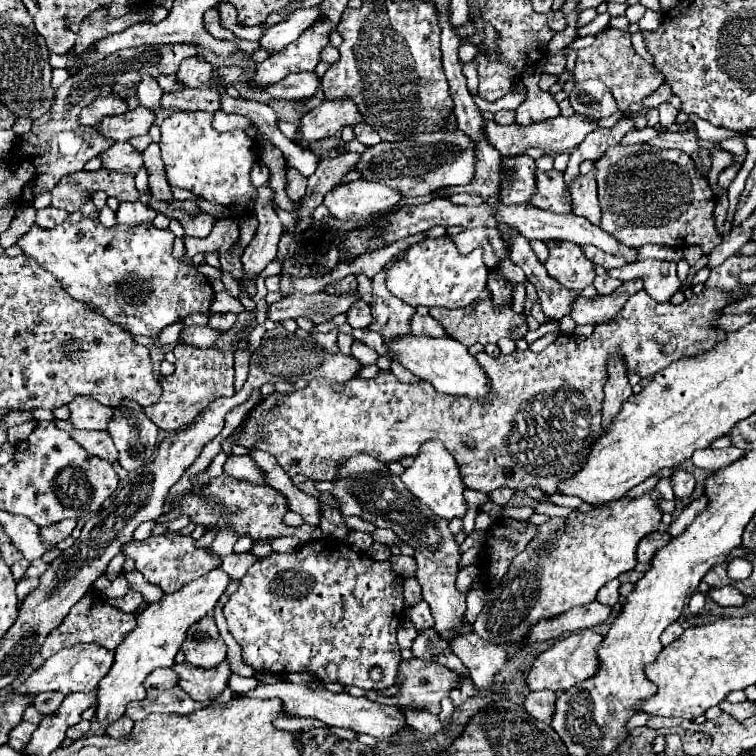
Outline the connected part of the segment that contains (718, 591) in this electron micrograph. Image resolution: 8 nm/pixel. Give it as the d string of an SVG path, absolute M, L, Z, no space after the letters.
M723 586L723 588L711 588L709 596L719 604L719 606L743 606L747 598L735 588L735 586Z

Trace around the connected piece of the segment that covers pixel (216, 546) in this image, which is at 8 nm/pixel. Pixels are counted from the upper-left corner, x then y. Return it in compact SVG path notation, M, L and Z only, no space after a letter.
M223 530L223 532L221 532L221 534L217 534L217 538L213 540L213 544L211 544L211 552L213 552L215 556L225 558L227 554L231 554L231 552L233 552L235 542L237 542L237 534L231 534L231 532Z

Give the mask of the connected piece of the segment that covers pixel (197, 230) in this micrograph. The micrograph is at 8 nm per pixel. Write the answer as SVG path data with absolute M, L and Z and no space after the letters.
M149 192L149 206L153 210L157 210L159 214L167 216L167 218L175 218L183 226L185 236L193 236L193 238L207 238L209 232L213 230L215 222L217 222L217 218L213 218L207 212L203 212L191 200L185 200L185 202L169 200L169 202L165 202L161 198L155 198Z

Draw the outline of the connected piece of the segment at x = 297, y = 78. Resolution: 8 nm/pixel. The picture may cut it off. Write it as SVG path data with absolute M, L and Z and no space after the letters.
M299 72L291 74L285 80L273 84L267 88L267 92L273 98L285 98L285 100L301 100L309 98L317 92L321 78L315 72Z

